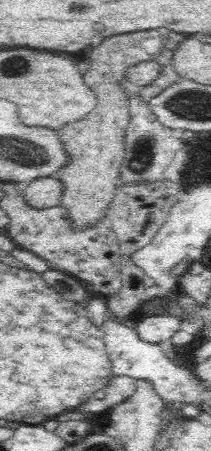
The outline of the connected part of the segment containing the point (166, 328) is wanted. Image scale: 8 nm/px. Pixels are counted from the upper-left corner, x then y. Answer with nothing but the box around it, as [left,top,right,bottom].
[134,316,180,348]

